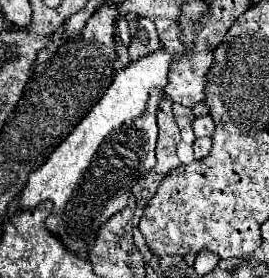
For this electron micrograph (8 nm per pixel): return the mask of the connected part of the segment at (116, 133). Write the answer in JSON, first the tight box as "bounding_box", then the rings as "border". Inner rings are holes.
{"bounding_box":[18,49,172,259],"border":[[[160,49],[116,73],[106,95],[74,127],[62,145],[30,173],[20,193],[18,209],[32,209],[48,199],[54,203],[46,219],[46,229],[80,259],[88,259],[88,249],[94,245],[100,227],[114,213],[124,211],[130,205],[130,197],[138,197],[146,173],[156,165],[156,109],[168,81],[170,61],[172,53]]]}

